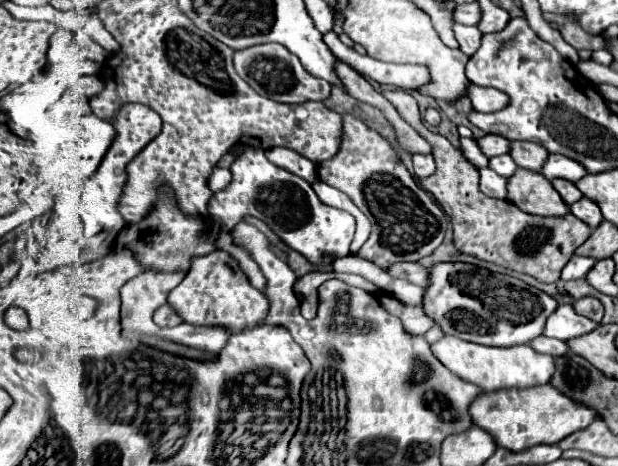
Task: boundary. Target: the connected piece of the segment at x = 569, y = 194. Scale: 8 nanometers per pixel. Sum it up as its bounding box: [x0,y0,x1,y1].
[551,179,581,205]

